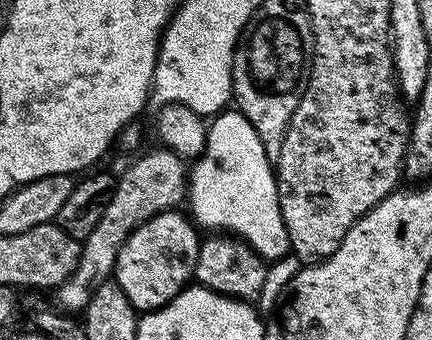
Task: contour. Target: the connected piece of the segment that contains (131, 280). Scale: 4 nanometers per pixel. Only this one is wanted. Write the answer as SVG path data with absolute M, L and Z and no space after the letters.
M166 209L163 213L150 217L145 224L133 230L129 239L125 239L117 255L114 284L119 285L121 291L125 291L129 303L140 314L146 315L154 309L168 305L179 292L188 288L189 282L195 276L201 244L200 230L186 212L179 212Z

